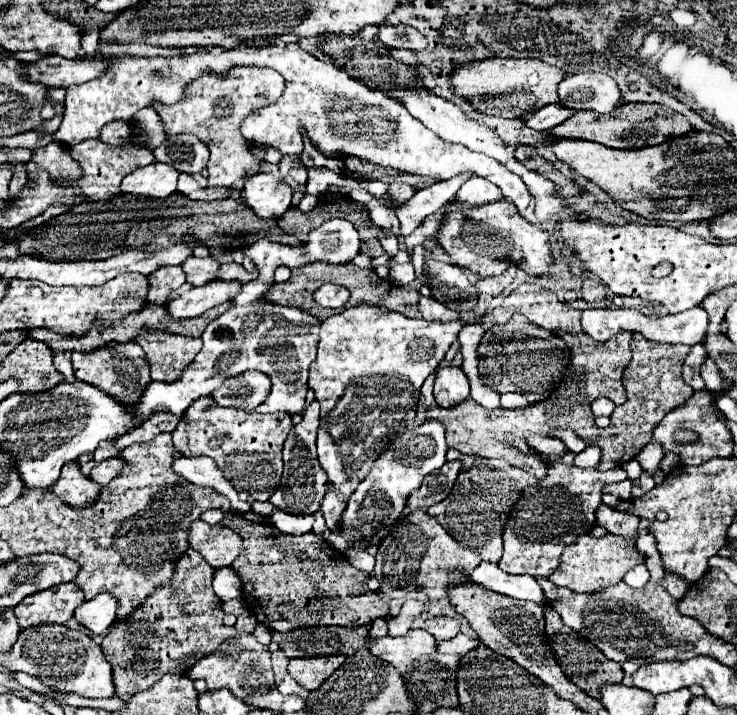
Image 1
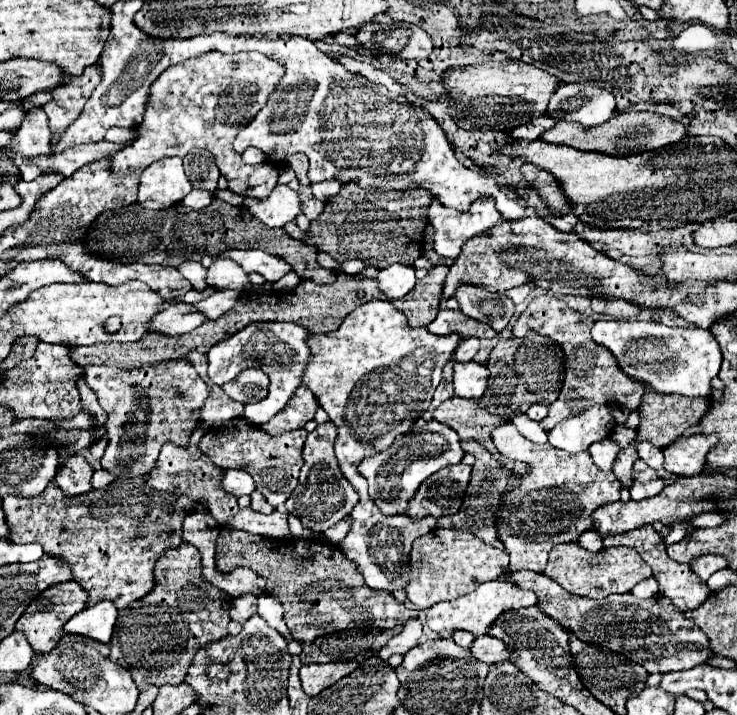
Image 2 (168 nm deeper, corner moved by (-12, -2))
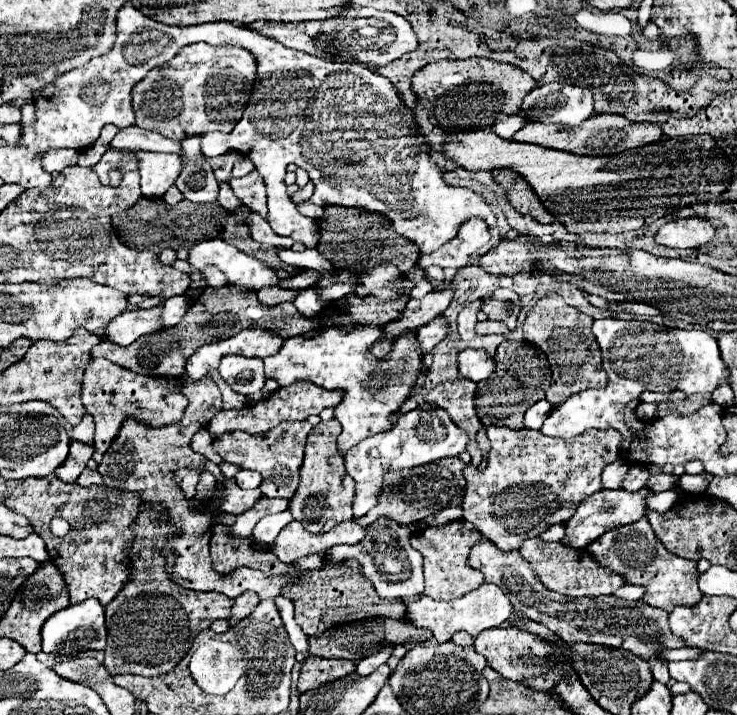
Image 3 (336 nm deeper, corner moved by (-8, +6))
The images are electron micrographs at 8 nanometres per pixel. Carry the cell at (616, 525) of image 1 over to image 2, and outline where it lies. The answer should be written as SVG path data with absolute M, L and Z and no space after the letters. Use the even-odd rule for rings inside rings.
M642 525L640 529L634 529L634 531L628 531L628 533L618 533L618 535L612 535L612 537L604 537L604 547L612 547L612 545L626 545L626 547L636 549L640 553L640 557L652 567L654 577L658 579L658 585L660 585L660 593L664 597L670 597L670 601L676 605L676 609L680 609L680 611L696 609L698 605L702 605L708 599L708 595L710 595L708 585L692 571L690 565L676 563L668 557L664 541L658 537L658 533L650 525Z

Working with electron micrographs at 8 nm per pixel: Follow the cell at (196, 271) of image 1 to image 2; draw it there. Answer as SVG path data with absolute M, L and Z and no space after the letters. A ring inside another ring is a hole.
M186 261L178 267L178 271L192 283L194 289L204 289L206 287L206 267L202 267L200 263L192 263L192 261Z

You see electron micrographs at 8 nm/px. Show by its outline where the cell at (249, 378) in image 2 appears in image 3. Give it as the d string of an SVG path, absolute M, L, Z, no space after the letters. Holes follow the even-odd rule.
M228 355L222 359L218 373L236 393L246 397L252 397L254 393L258 393L266 383L262 359Z

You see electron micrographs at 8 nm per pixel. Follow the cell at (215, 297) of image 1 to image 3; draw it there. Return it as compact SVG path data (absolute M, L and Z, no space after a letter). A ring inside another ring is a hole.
M162 305L152 309L126 309L124 313L116 315L104 329L104 339L126 347L134 343L138 337L160 331L160 313Z

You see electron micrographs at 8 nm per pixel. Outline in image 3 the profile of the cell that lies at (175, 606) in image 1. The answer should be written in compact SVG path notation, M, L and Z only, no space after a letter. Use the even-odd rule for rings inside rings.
M142 509L132 525L134 543L128 547L128 557L132 565L132 577L128 585L110 601L106 611L108 645L104 649L104 667L116 673L132 673L156 677L170 673L190 651L194 637L208 629L216 619L230 619L234 599L222 593L198 593L182 589L168 579L164 569L162 545L170 539L170 525L160 519L160 513L152 509Z

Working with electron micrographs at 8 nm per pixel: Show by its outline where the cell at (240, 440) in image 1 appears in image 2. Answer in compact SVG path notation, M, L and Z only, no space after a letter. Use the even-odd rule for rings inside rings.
M232 419L230 427L220 427L218 433L208 431L198 447L208 455L208 459L222 467L222 469L242 469L246 471L254 481L256 489L266 497L266 501L272 507L280 507L292 493L292 489L298 483L298 471L302 467L302 445L306 439L306 429L292 429L284 433L282 437L274 437L264 433L260 427L250 425L246 419Z

